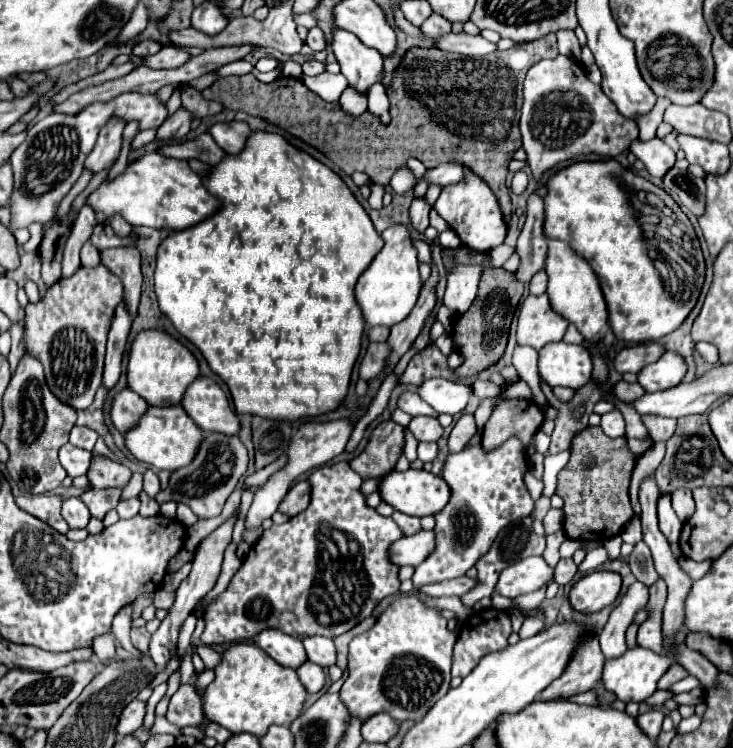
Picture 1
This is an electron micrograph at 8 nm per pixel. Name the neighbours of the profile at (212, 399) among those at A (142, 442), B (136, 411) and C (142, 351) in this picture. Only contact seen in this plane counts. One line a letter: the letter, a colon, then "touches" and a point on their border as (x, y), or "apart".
A: touches (192, 419)
B: apart
C: touches (188, 387)

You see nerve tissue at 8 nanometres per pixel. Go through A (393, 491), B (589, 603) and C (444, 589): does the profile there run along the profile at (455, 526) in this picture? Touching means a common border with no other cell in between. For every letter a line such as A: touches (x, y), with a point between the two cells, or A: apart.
A: touches (450, 497)
B: apart
C: touches (442, 581)

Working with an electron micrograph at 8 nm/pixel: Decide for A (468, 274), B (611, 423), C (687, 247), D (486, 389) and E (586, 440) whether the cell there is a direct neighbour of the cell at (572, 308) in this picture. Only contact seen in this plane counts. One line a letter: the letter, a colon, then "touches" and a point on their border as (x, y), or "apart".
A: apart
B: apart
C: touches (592, 270)
D: apart
E: apart

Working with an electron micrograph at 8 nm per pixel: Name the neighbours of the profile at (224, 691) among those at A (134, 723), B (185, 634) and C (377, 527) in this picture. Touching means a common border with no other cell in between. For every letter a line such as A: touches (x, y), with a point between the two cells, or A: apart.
A: apart
B: apart
C: touches (241, 640)

